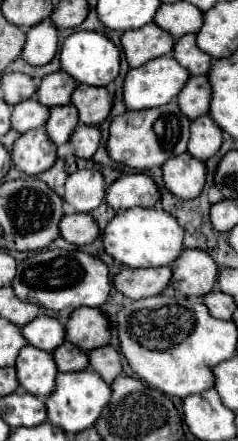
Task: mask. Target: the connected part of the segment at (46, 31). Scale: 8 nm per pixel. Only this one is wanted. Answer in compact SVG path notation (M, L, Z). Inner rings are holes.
M44 19L42 23L34 25L28 31L22 59L28 61L30 65L46 65L54 59L56 51L58 51L58 27L50 19Z

